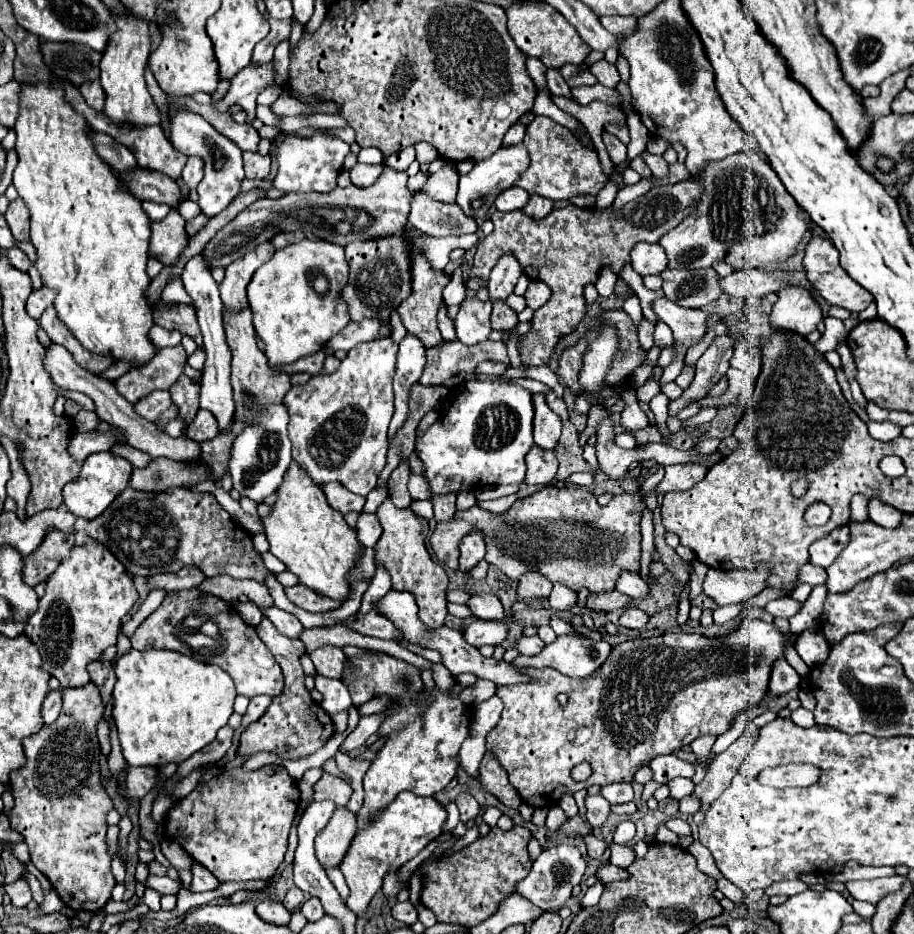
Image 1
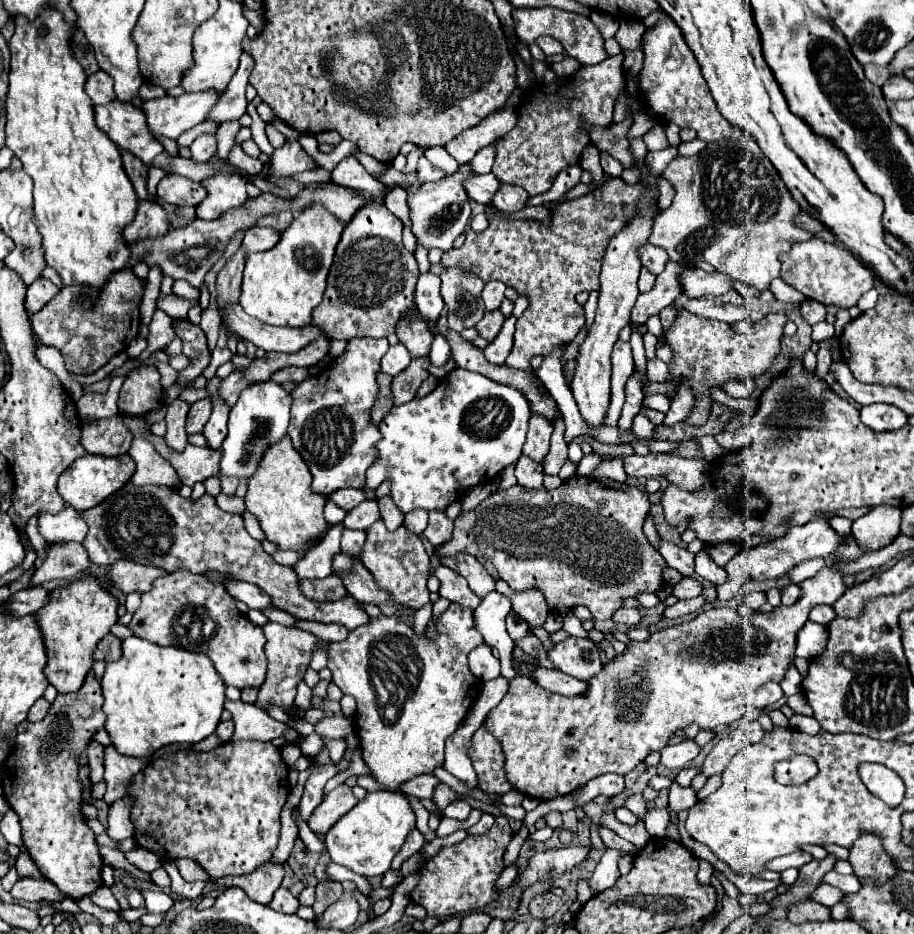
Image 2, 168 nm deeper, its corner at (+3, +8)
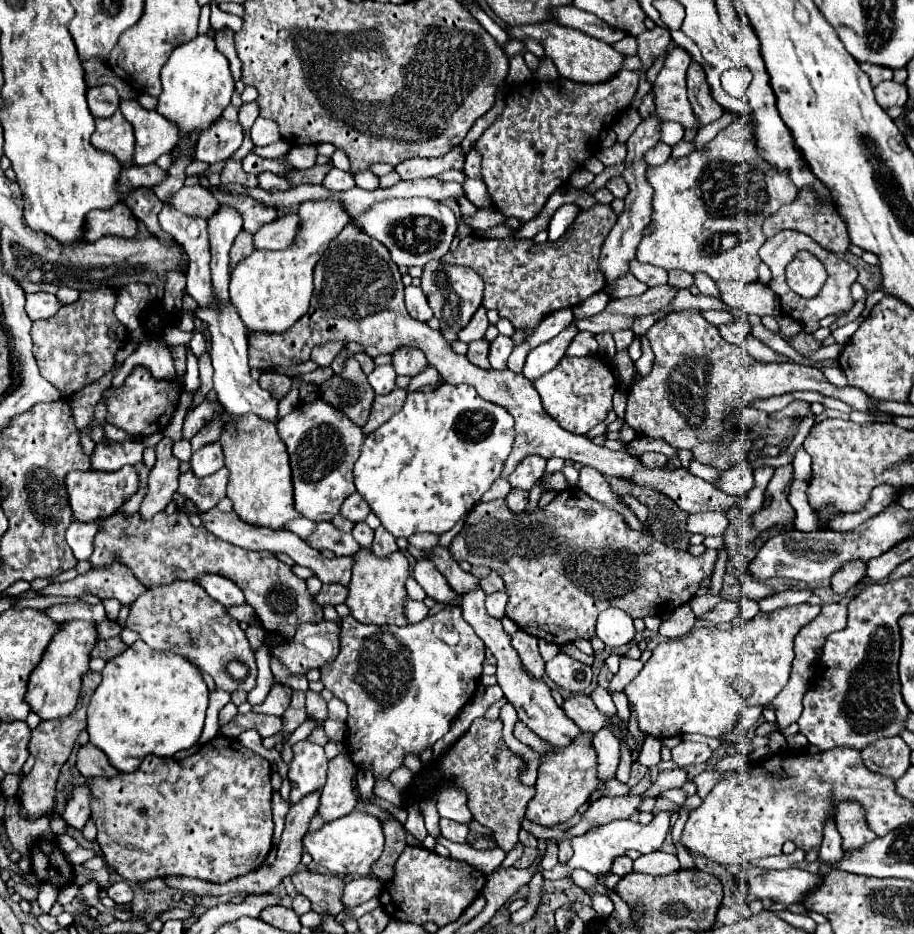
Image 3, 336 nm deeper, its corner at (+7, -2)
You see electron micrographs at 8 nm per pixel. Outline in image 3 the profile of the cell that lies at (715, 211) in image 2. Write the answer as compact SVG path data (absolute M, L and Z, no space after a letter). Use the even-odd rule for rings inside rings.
M739 116L727 128L723 128L713 142L703 150L695 150L685 158L669 158L661 166L647 168L647 182L653 186L653 212L651 234L639 242L637 258L641 262L669 270L705 272L713 280L741 280L755 282L757 266L761 264L759 248L765 242L761 224L767 216L775 214L783 204L793 202L797 188L791 184L789 172L779 172L767 160L763 160L755 146L755 122L749 116ZM731 234L733 246L725 248L721 238Z

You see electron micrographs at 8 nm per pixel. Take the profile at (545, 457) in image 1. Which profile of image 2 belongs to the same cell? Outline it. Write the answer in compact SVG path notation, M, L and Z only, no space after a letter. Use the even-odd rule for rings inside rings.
M521 456L515 464L517 482L525 488L541 488L543 486L543 462L531 462L531 458Z

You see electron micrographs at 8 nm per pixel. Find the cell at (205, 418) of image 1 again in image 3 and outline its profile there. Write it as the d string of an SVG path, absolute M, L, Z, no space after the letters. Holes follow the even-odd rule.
M203 400L195 410L187 412L185 426L183 426L183 438L193 438L205 424L213 422L215 416L221 416L223 421L220 443L225 457L225 467L229 470L229 482L227 482L227 498L233 502L233 510L239 514L241 520L247 520L249 524L267 526L267 528L283 528L285 522L299 518L299 514L293 508L293 486L291 486L291 468L289 468L289 456L285 450L283 440L277 434L277 426L269 420L259 420L255 414L237 416L235 420L230 418L225 408L219 404L219 400ZM232 425L236 426L235 433Z

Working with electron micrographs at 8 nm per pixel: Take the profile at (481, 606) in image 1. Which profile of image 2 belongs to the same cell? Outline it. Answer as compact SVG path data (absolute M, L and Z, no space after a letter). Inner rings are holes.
M439 566L439 568L435 570L435 576L441 580L439 594L441 594L443 598L447 598L447 600L451 600L451 602L455 602L455 604L461 604L463 608L471 608L471 610L473 610L475 606L479 606L481 598L479 598L475 592L469 590L467 580L465 580L461 574L453 572L453 570L447 568L447 566Z

